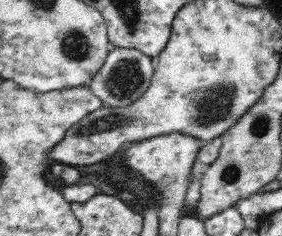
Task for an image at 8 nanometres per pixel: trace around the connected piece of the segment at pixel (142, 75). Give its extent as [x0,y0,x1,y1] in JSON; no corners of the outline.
[88,46,156,108]

